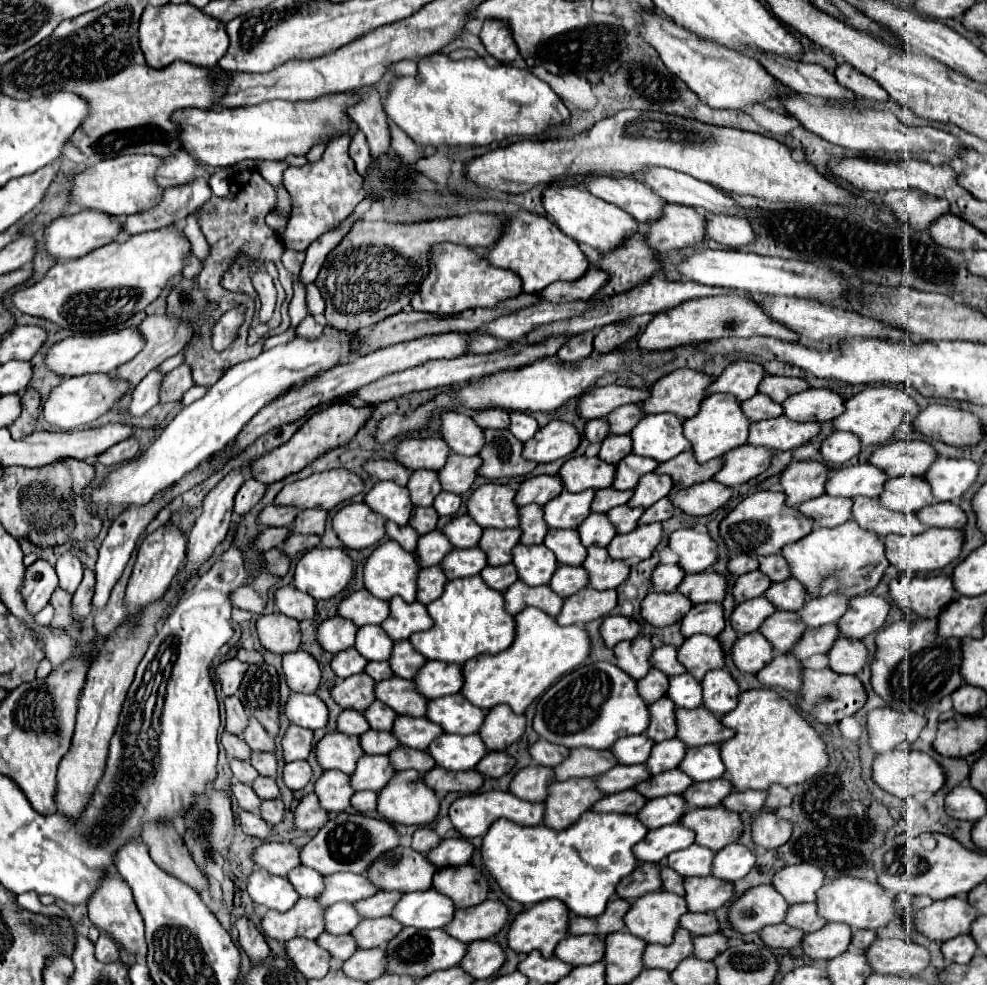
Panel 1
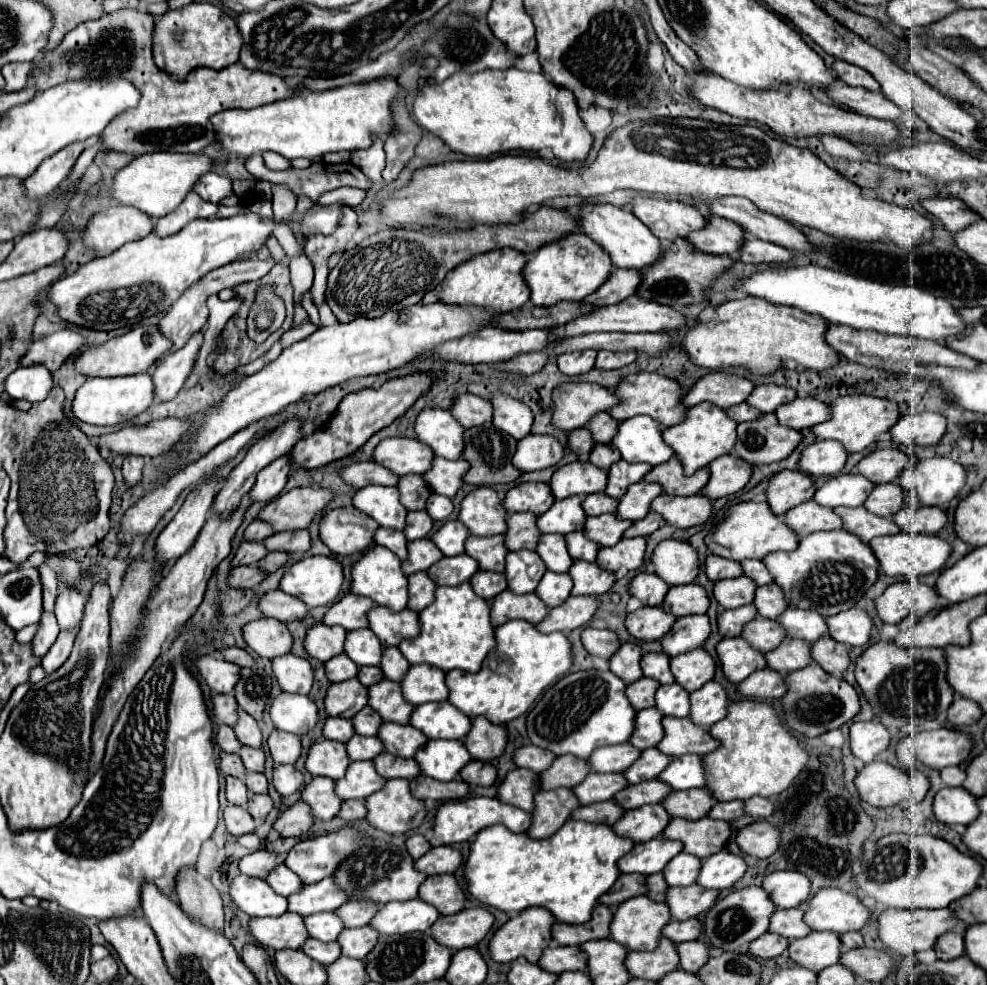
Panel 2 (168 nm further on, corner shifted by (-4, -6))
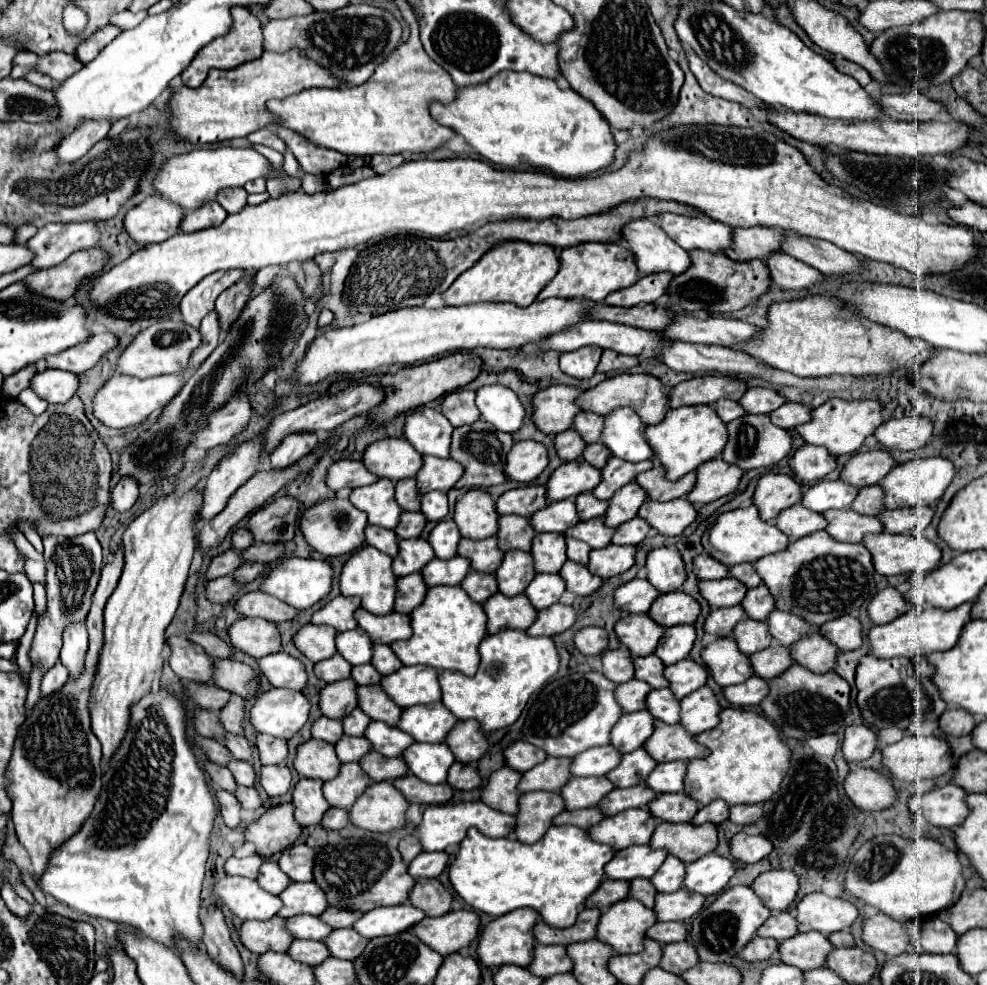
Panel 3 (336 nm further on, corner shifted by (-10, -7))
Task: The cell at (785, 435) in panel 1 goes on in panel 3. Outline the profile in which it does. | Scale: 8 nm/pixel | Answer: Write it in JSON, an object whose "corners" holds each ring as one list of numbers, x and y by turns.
{"corners":[[744,415,728,423,728,443,722,453,722,459,726,463,738,465,744,471,756,467,770,467,790,455,792,443,792,435,786,429,776,427,768,415]]}

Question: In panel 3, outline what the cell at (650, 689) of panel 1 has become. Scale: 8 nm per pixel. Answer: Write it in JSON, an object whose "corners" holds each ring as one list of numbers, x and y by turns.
{"corners":[[630,679,628,683,622,683,616,687,616,699,626,713,642,711,642,709,646,709,644,699,648,697,648,691,652,691,648,687,648,683,640,683,638,679]]}

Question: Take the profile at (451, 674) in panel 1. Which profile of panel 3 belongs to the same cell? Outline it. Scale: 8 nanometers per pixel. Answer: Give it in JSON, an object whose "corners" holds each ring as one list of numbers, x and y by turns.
{"corners":[[400,667,396,673,382,677,380,685,404,709,440,701,438,671,434,667]]}

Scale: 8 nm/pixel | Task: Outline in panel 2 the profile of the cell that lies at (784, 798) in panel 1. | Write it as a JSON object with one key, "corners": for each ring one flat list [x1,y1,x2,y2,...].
{"corners":[[754,796,754,798,744,800,744,814,746,814,746,816,752,816,752,818,756,818,756,820,766,820,772,812,774,812,774,806,772,806,772,802,766,800,766,798]]}

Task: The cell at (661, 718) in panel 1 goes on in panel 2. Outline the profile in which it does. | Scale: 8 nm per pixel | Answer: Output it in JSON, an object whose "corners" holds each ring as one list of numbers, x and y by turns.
{"corners":[[646,708,636,712,634,718,634,732,628,740,638,750,646,750,656,746,664,738,664,728,662,728,662,714,654,708]]}

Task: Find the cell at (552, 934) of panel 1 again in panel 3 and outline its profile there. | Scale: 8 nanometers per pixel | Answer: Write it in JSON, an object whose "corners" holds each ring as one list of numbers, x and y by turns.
{"corners":[[526,907,526,909,510,911,508,915,498,917,492,923,488,923,482,929,480,943,478,943,480,961,488,967,502,967,502,965,528,967,532,963,532,955,534,955,534,947,536,947,536,939,532,935,532,925,536,925,538,919,540,919,540,915,536,915,536,911]]}

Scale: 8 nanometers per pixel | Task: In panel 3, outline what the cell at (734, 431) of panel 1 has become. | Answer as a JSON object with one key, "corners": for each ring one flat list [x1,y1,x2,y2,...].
{"corners":[[692,405,692,407,680,407,670,409,662,423,648,425,646,441,656,451,656,457,666,467,668,479,676,481,682,475,698,469,702,463,716,459,720,451,724,451,724,443,728,441,728,429,724,421,716,415,716,411,710,405]]}

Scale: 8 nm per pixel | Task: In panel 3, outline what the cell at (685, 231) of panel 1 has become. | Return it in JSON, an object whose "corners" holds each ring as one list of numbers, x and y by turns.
{"corners":[[736,227,732,229,732,247,724,251,730,259,750,261,764,259,774,251,780,251,782,233,768,227]]}

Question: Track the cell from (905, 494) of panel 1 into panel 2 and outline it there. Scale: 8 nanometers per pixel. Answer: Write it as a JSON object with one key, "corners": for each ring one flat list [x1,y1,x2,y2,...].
{"corners":[[876,484,864,502,864,508,876,516,890,518,904,508,904,494,898,484]]}

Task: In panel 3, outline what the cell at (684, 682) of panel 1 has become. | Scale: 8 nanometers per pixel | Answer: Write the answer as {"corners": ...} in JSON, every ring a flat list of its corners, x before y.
{"corners":[[654,689,648,693,648,699,646,699,646,705,648,705,648,711,672,725,672,723,678,723,680,721,680,701,672,695,670,689]]}

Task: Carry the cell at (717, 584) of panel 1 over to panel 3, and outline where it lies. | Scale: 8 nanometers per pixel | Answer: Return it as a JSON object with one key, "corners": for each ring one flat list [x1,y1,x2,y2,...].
{"corners":[[672,591,668,595,660,595,656,603,652,603,648,615,664,627,694,623,700,615,700,603,684,591]]}

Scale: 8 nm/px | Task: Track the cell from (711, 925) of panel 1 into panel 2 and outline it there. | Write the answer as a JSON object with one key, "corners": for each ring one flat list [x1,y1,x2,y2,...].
{"corners":[[692,918,692,920,684,920,684,922,678,922,678,920,672,920,668,926,662,928,662,936,666,936,668,940,672,942,686,942,686,940,696,940,702,932,702,922]]}

